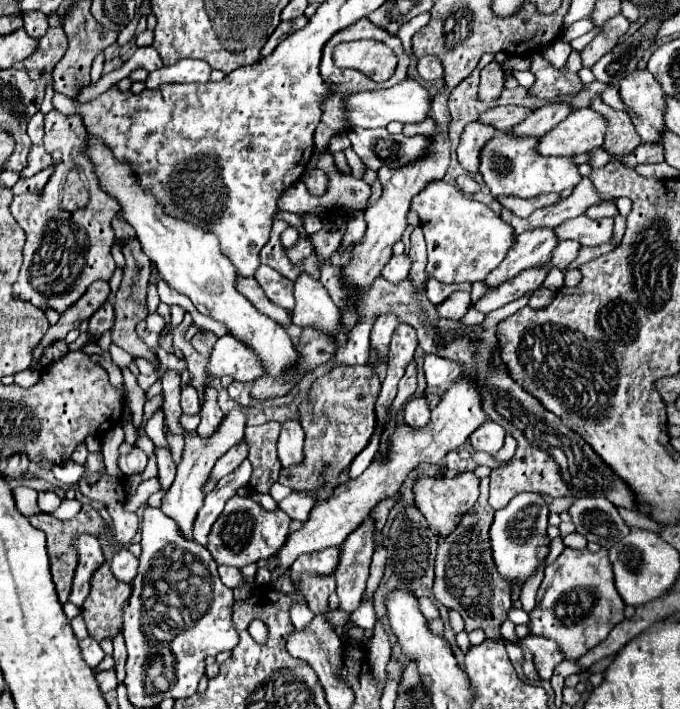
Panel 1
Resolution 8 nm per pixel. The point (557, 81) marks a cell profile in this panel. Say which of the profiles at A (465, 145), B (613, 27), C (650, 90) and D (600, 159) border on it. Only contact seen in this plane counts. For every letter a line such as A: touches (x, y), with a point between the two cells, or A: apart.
A: apart
B: touches (580, 62)
C: apart
D: apart

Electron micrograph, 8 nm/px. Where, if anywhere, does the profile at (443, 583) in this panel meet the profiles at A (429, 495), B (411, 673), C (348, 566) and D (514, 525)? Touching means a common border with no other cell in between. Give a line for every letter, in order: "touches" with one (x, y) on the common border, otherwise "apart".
A: touches (466, 511)
B: apart
C: apart
D: touches (491, 552)

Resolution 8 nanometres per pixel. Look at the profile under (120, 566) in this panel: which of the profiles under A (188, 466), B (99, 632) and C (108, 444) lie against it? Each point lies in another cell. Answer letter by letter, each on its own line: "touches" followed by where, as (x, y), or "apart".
A: apart
B: touches (116, 577)
C: apart

